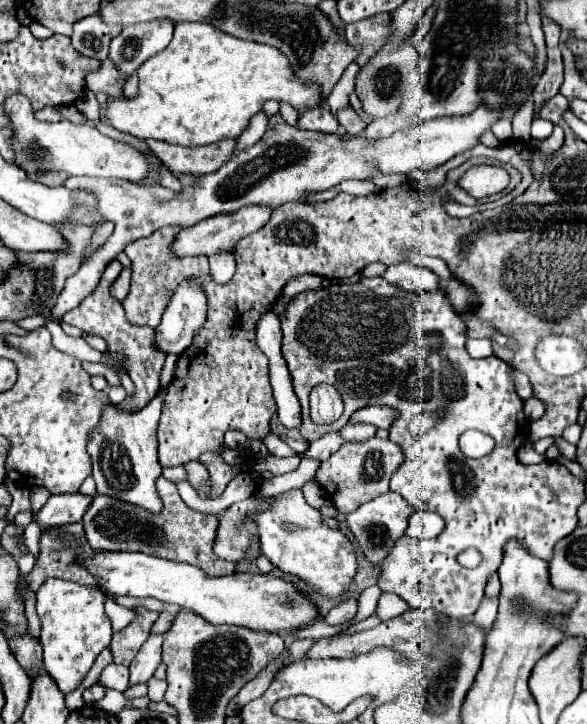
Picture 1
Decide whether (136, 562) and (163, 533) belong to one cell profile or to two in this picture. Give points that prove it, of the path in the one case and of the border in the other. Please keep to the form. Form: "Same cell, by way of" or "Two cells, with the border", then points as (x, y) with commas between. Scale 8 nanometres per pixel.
Two cells, with the border (95, 552), (142, 552), (149, 556), (157, 556), (157, 558), (196, 566), (209, 573), (209, 576), (232, 574)

